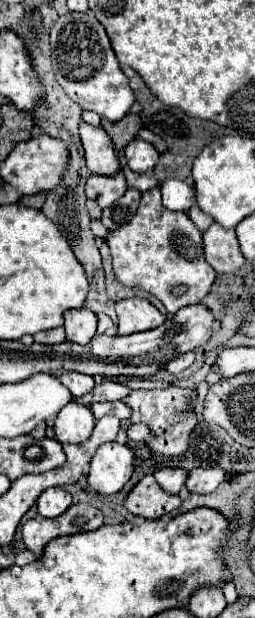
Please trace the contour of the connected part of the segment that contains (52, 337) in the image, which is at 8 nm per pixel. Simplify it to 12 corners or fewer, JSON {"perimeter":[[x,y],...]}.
{"perimeter":[[62,327],[40,331],[34,335],[36,343],[58,345],[66,341]]}

